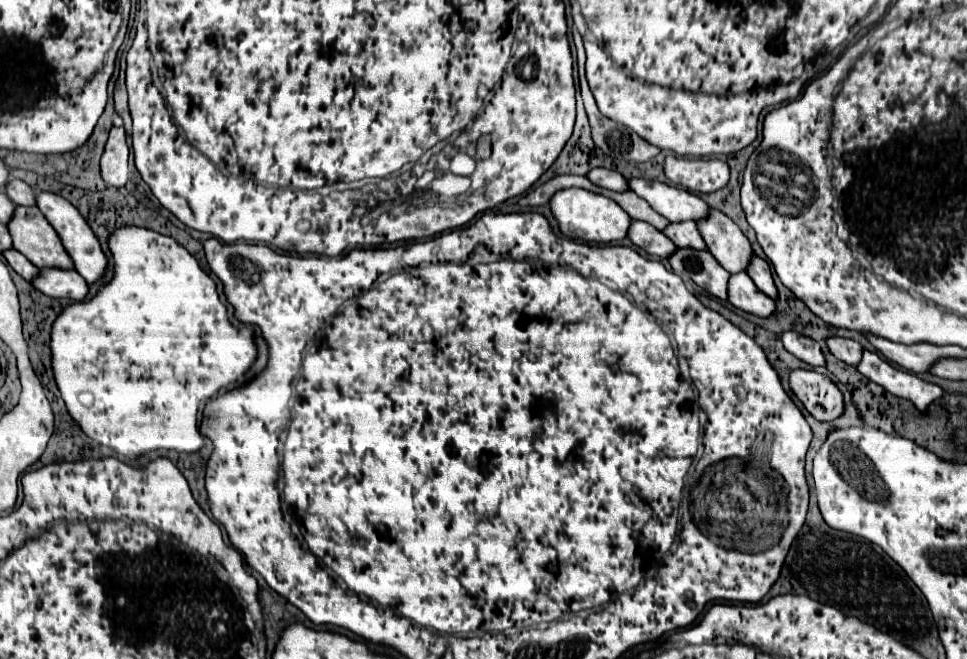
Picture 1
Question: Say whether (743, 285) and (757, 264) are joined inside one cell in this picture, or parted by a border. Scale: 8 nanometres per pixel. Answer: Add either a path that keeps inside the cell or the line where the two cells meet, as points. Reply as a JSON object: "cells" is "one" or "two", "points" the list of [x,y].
{"cells":"two","points":[[746,272],[763,294],[776,301]]}

